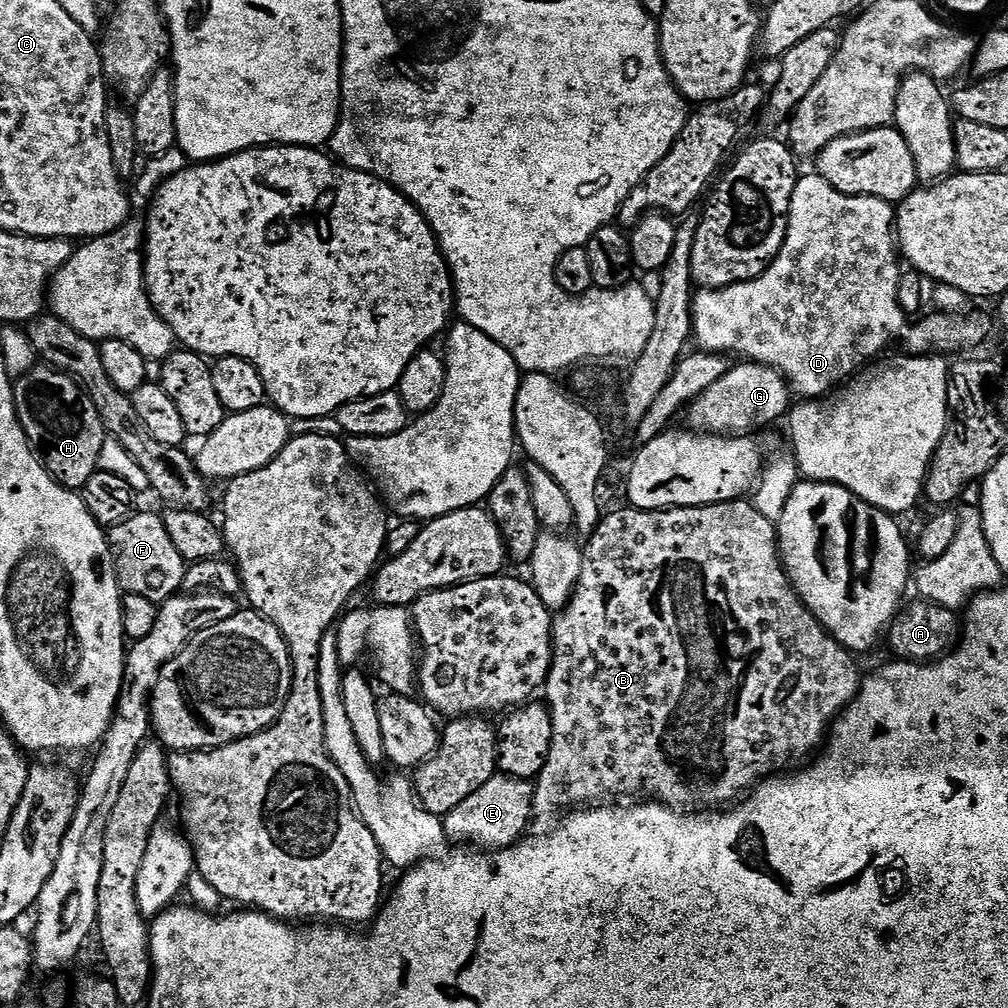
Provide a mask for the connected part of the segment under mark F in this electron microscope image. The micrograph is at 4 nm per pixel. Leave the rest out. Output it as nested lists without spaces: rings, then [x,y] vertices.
[[[139,511],[109,529],[109,544],[116,557],[116,572],[123,593],[142,594],[157,604],[181,591],[188,567],[167,533],[163,517],[157,513]]]

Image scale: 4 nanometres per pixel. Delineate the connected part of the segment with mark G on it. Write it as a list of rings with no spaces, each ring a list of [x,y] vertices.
[[[737,364],[740,365],[737,368],[736,365],[729,367],[728,372],[718,378],[714,386],[710,386],[710,390],[688,405],[686,417],[689,429],[718,436],[742,436],[755,433],[755,428],[764,428],[775,420],[783,421],[787,417],[794,393],[781,372],[768,364]]]

